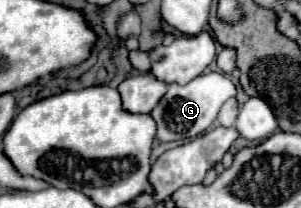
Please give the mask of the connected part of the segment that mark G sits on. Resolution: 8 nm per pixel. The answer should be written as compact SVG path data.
M217 72L201 74L183 86L169 84L167 94L159 100L159 104L151 112L151 116L157 122L157 138L161 142L171 142L171 140L187 140L203 134L215 122L223 102L235 94L237 94L235 84L225 74L217 74Z

